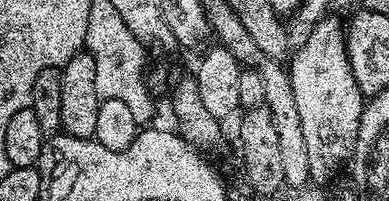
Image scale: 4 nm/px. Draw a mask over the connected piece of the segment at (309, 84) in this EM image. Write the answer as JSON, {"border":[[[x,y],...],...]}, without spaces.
{"border":[[[325,17],[319,23],[311,24],[312,32],[305,37],[296,56],[294,51],[290,66],[294,102],[298,105],[306,153],[310,157],[310,180],[316,185],[330,182],[339,173],[340,166],[351,160],[366,102],[348,60],[345,28],[332,18],[336,17]]]}

